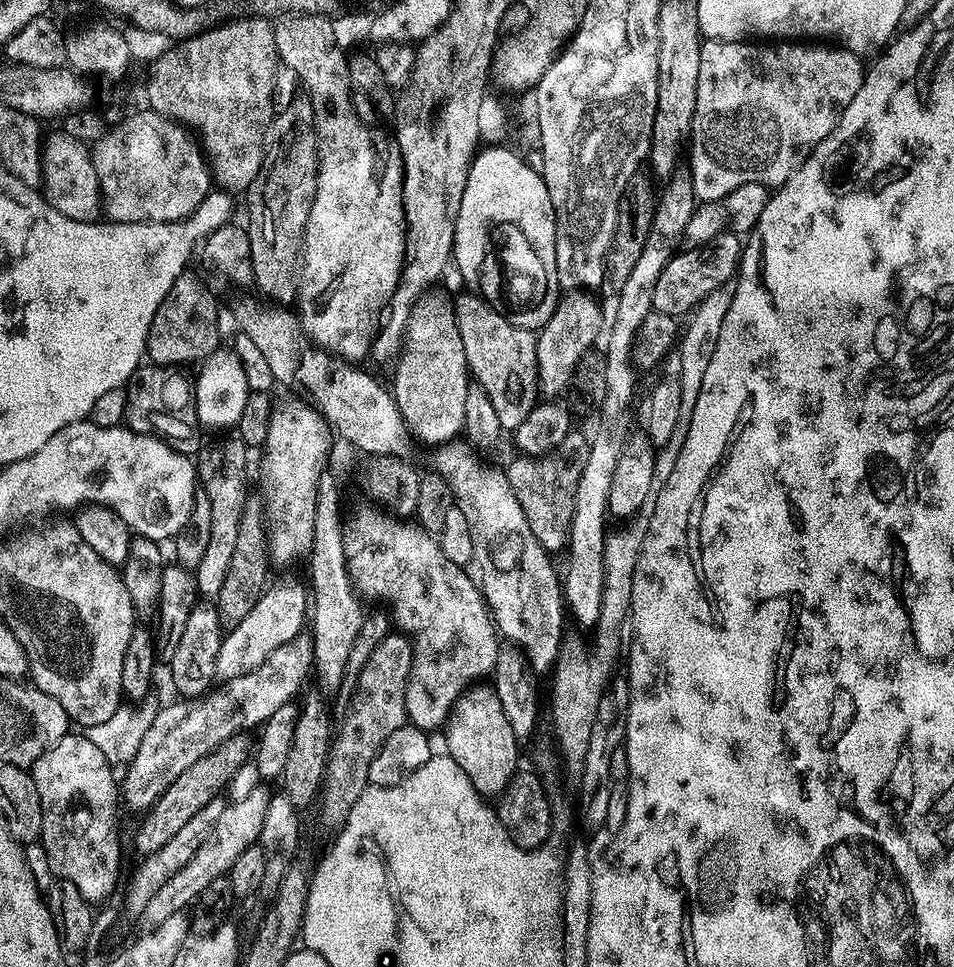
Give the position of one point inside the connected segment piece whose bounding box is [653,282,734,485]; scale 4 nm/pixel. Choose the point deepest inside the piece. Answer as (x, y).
(700, 339)

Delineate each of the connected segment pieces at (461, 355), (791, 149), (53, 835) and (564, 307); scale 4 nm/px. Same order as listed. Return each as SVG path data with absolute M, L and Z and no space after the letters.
M432 291L421 293L409 310L402 343L394 360L396 373L392 376L390 391L411 431L427 445L440 445L455 439L464 428L470 373L466 350L462 350L462 334L458 334L453 297Z
M705 39L700 46L698 62L698 86L696 87L696 108L692 111L690 121L690 138L692 134L692 185L697 201L707 202L721 200L743 184L762 184L765 189L772 190L786 182L794 170L802 166L802 162L816 147L831 134L836 121L850 106L854 94L864 81L866 64L861 57L839 46L825 46L820 42L741 42L739 40Z
M67 734L59 738L50 750L30 768L30 786L34 790L36 827L34 836L40 839L42 863L49 877L61 884L68 884L78 894L78 902L89 913L99 913L114 890L118 861L116 848L120 844L120 811L114 794L114 782L110 782L108 757L100 749L85 740L83 735Z
M568 290L556 303L554 314L539 329L536 337L540 382L545 393L558 394L564 387L572 384L572 367L582 358L582 354L597 343L596 335L600 332L600 323L604 316L600 313L600 304L588 290Z

